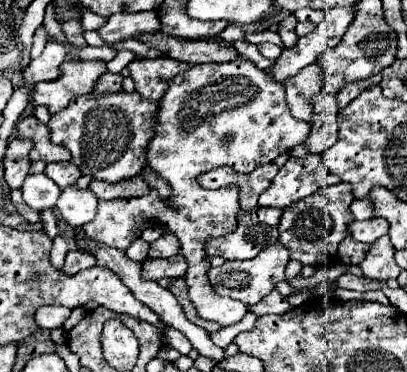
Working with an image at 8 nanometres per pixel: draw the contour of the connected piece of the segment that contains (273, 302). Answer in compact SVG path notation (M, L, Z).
M277 289L271 291L263 301L259 301L259 305L247 307L247 311L255 313L257 317L259 317L259 315L267 315L267 313L277 313L277 315L281 315L281 313L287 313L289 309L291 309L291 305L287 303L287 299L283 299L283 297L279 295Z

